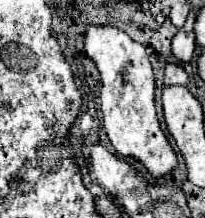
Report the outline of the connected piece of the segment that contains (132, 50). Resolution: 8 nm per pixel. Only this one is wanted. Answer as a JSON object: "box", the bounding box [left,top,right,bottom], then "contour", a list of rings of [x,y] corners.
{"box":[82,25,176,177],"contour":[[[90,25],[82,35],[84,53],[96,63],[102,77],[102,125],[112,147],[122,157],[140,159],[154,177],[168,175],[176,165],[176,155],[156,115],[154,75],[144,45],[132,41],[124,31],[110,25]]]}

